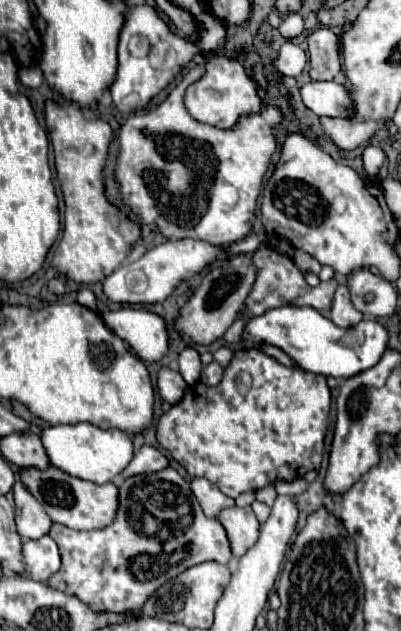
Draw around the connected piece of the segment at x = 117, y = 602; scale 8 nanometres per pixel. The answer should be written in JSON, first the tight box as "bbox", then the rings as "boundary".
{"bbox":[48,468,232,614],"boundary":[[[164,468],[154,474],[140,474],[122,480],[118,518],[106,530],[74,532],[68,526],[52,524],[50,538],[56,540],[60,548],[62,568],[48,580],[48,586],[78,596],[94,612],[120,614],[126,610],[138,610],[164,582],[176,578],[190,566],[208,560],[228,564],[232,560],[232,548],[224,526],[216,518],[204,516],[200,504],[190,490],[190,484],[174,468]]]}

